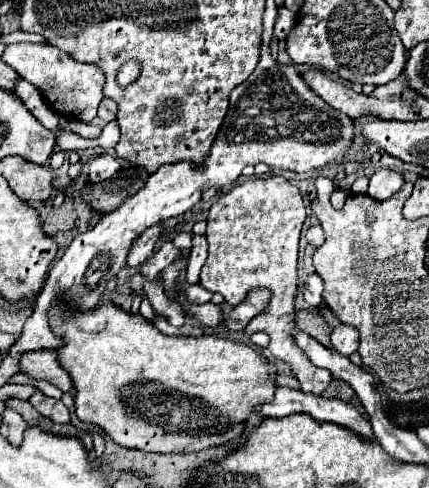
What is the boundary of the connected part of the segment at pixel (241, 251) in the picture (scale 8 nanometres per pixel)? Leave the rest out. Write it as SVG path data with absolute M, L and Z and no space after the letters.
M283 176L251 178L221 196L209 210L207 244L209 256L201 268L201 284L209 292L223 294L231 306L239 304L247 290L271 290L271 304L255 316L245 328L248 335L265 332L269 336L269 352L289 364L303 392L321 394L331 382L331 372L315 366L295 344L295 294L297 294L297 248L305 222L305 204L297 186Z

